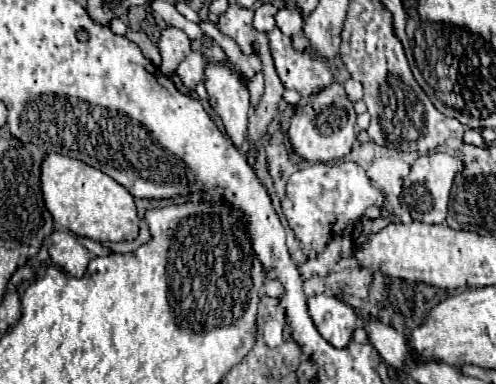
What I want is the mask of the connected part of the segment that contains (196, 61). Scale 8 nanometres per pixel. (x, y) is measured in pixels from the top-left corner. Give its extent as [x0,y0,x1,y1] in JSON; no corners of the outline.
[178,51,206,89]

